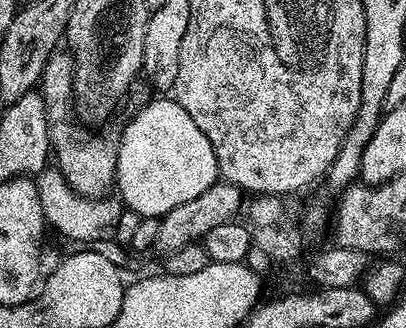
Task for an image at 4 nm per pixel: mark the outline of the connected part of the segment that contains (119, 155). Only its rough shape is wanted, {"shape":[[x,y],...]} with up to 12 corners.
{"shape":[[156,97],[118,135],[115,190],[156,218],[218,182],[190,113]]}

